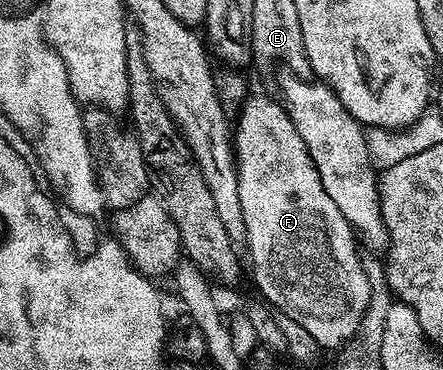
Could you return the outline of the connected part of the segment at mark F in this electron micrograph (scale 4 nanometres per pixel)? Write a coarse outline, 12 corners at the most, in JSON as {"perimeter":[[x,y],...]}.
{"perimeter":[[288,112],[234,156],[252,279],[321,348],[370,305],[356,232]]}

